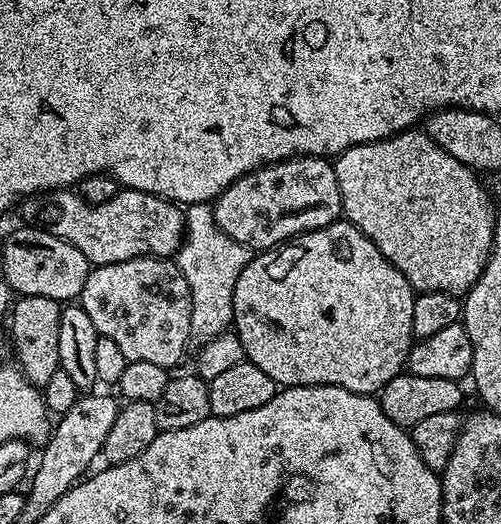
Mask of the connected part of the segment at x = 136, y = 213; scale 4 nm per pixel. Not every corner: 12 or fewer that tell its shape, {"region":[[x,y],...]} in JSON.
{"region":[[71,188],[18,203],[31,228],[92,267],[171,258],[184,211],[120,188],[94,206]]}

